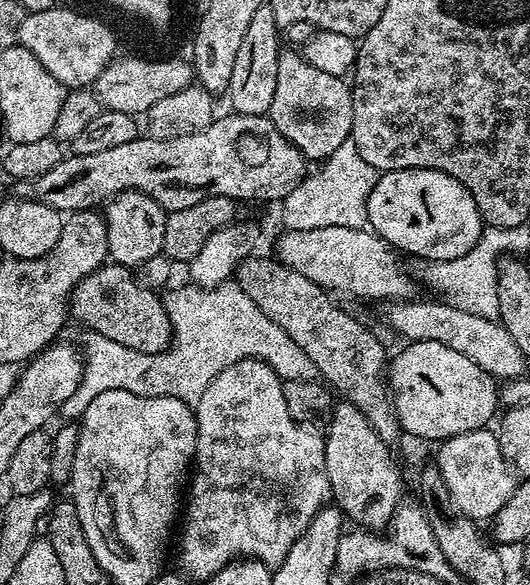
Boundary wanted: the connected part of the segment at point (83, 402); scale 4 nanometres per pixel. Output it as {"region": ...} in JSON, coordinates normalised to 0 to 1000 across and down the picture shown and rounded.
{"region":[[[360,482],[349,484],[349,492],[332,492],[319,506],[308,508],[309,528],[325,559],[325,586],[311,602],[279,605],[260,598],[245,598],[245,591],[223,591],[223,585],[208,585],[194,578],[174,578],[166,597],[157,597],[157,639],[147,667],[125,689],[113,692],[109,704],[123,720],[136,721],[157,711],[162,694],[185,680],[185,674],[200,674],[200,667],[238,667],[245,674],[262,677],[266,670],[300,670],[313,680],[336,680],[343,687],[368,694],[381,680],[389,660],[426,632],[426,626],[442,626],[451,615],[498,615],[515,632],[528,641],[530,651],[538,650],[592,650],[600,638],[592,619],[585,619],[577,598],[532,564],[532,557],[517,557],[472,509],[453,487],[443,482],[413,485],[409,492],[379,492]]]}

